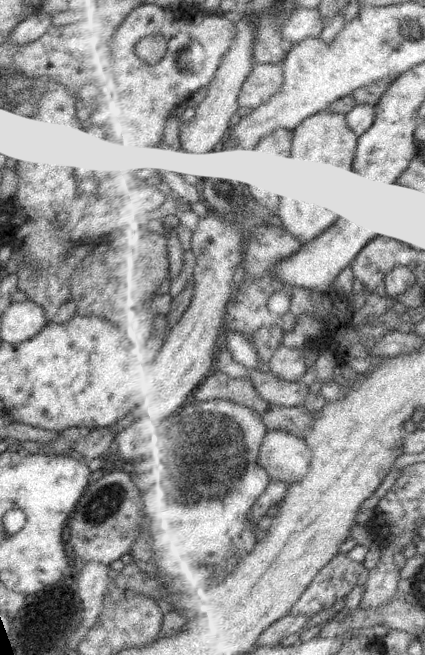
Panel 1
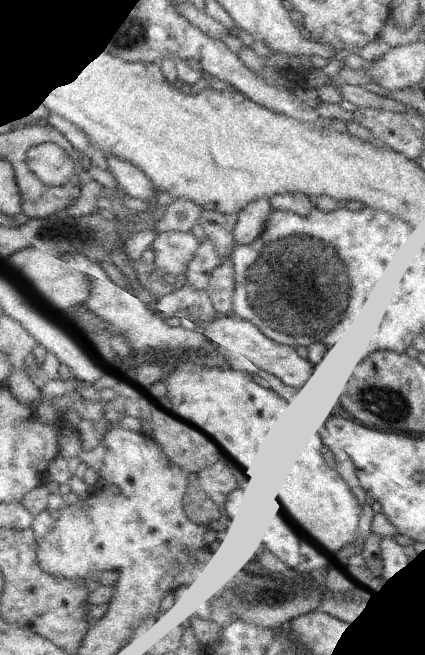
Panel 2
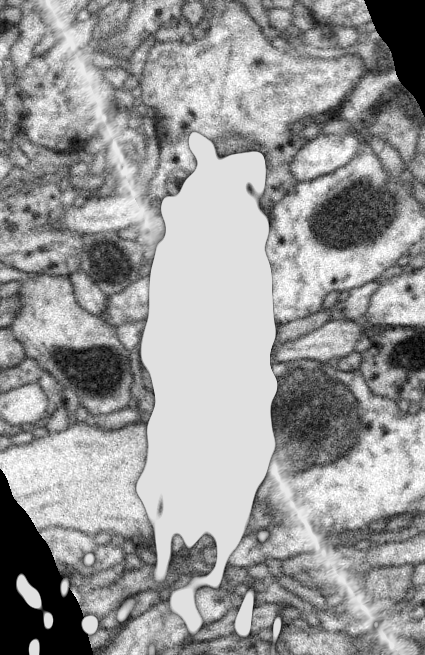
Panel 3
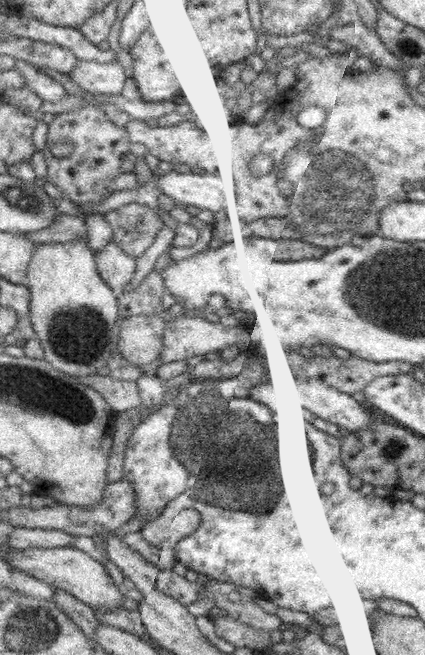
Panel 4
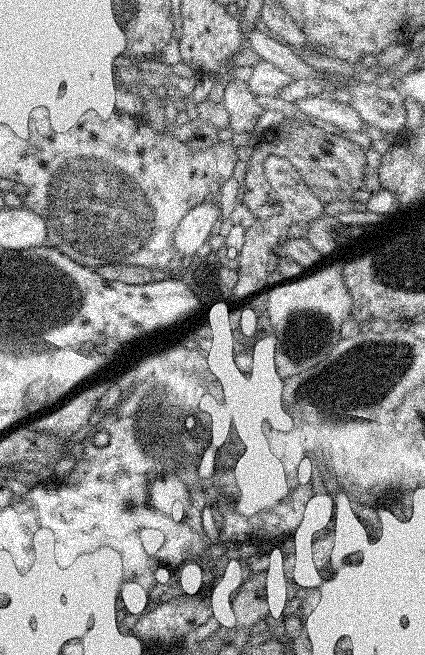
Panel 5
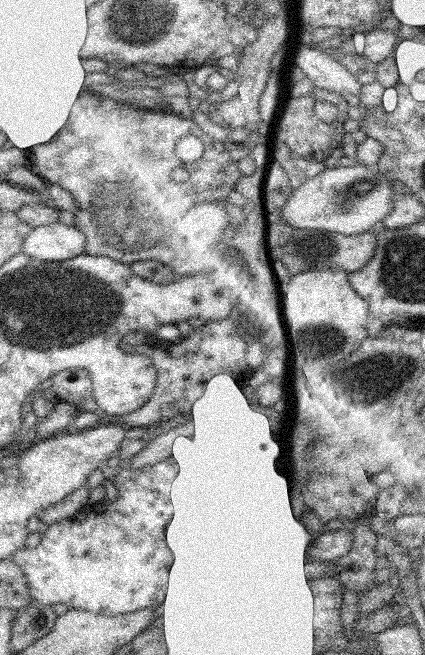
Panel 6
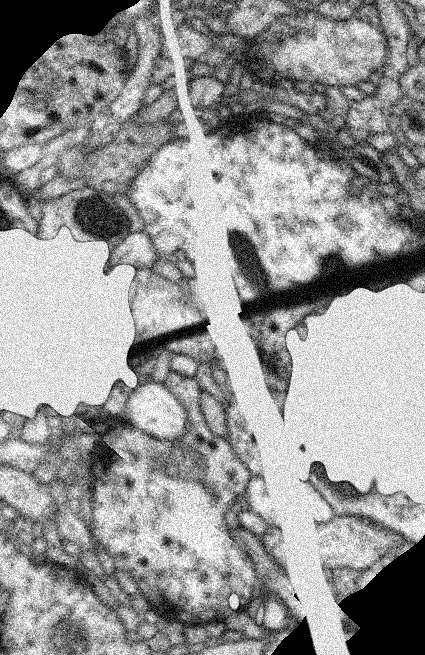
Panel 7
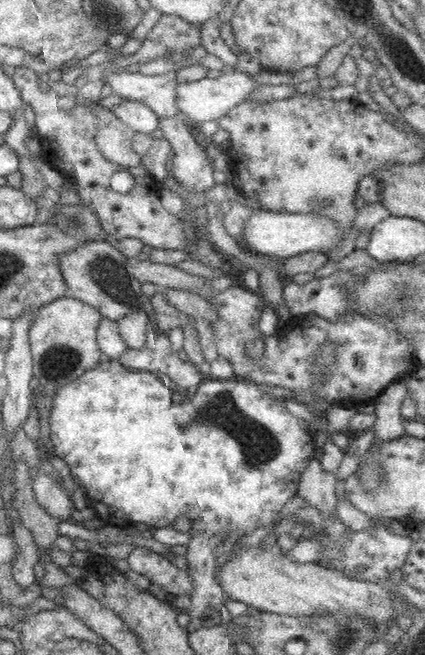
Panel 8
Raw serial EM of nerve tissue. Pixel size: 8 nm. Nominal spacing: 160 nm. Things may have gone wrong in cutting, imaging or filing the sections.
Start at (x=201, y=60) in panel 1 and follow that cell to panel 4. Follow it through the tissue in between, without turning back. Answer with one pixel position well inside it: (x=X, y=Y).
(x=216, y=28)

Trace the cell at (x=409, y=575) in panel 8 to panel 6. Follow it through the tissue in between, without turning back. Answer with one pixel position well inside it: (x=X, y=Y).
(x=2, y=582)

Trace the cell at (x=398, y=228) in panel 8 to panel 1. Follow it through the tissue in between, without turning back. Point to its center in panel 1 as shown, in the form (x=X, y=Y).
(x=21, y=321)

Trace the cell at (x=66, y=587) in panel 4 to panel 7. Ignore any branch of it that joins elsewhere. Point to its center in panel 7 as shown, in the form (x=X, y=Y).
(x=310, y=47)

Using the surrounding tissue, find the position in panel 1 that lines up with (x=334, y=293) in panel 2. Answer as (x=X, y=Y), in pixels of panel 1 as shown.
(x=182, y=502)

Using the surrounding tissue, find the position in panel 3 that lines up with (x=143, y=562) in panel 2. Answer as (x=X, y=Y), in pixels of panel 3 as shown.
(x=227, y=74)

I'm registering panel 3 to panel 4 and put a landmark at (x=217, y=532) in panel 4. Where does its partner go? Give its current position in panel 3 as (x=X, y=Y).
(x=326, y=491)

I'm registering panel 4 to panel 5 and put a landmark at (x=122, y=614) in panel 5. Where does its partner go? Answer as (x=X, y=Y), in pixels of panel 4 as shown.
(x=295, y=628)

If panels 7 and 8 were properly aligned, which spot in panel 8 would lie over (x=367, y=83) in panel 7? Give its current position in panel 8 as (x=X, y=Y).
(x=178, y=615)

